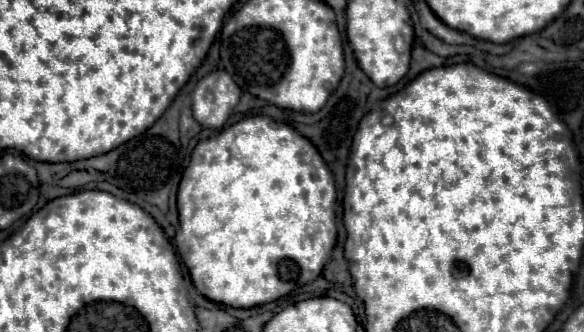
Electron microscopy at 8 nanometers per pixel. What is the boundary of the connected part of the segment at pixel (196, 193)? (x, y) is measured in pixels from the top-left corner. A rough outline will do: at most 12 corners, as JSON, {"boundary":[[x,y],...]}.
{"boundary":[[248,116],[196,144],[173,240],[208,300],[320,276],[336,186]]}

